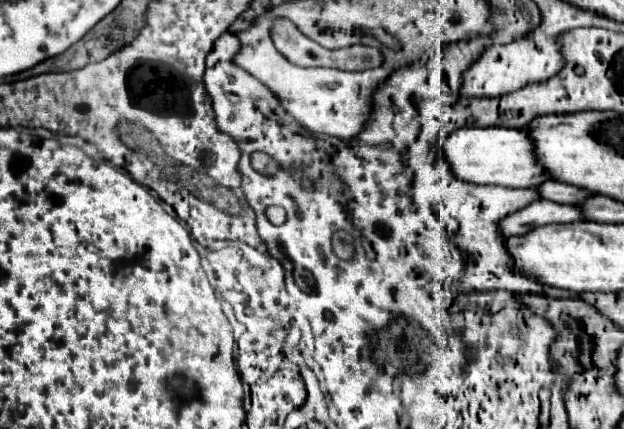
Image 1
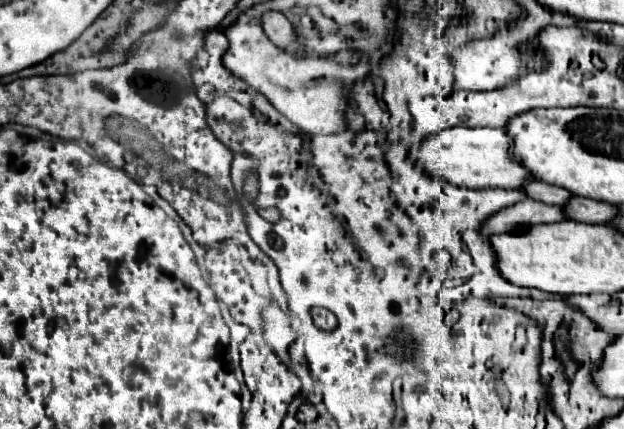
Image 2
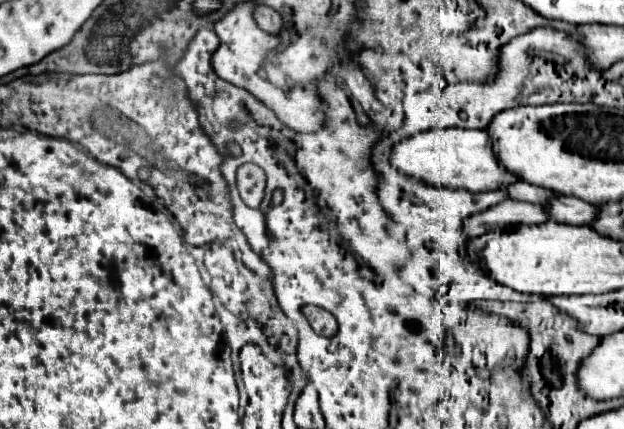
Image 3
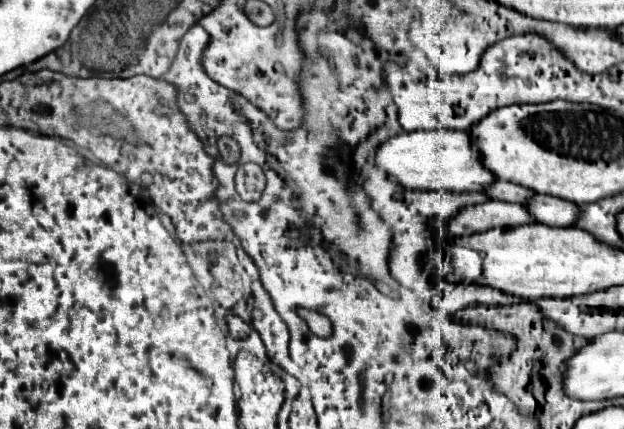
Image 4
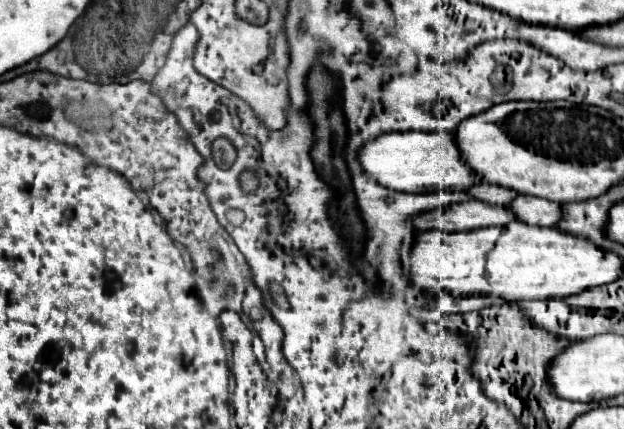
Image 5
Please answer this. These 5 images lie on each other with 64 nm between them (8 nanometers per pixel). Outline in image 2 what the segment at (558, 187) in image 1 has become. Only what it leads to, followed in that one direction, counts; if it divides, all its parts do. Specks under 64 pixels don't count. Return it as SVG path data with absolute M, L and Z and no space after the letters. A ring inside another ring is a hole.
M528 182L520 190L532 200L538 200L544 204L556 204L556 206L562 206L570 198L566 190L558 190L558 186L546 186L544 182Z

